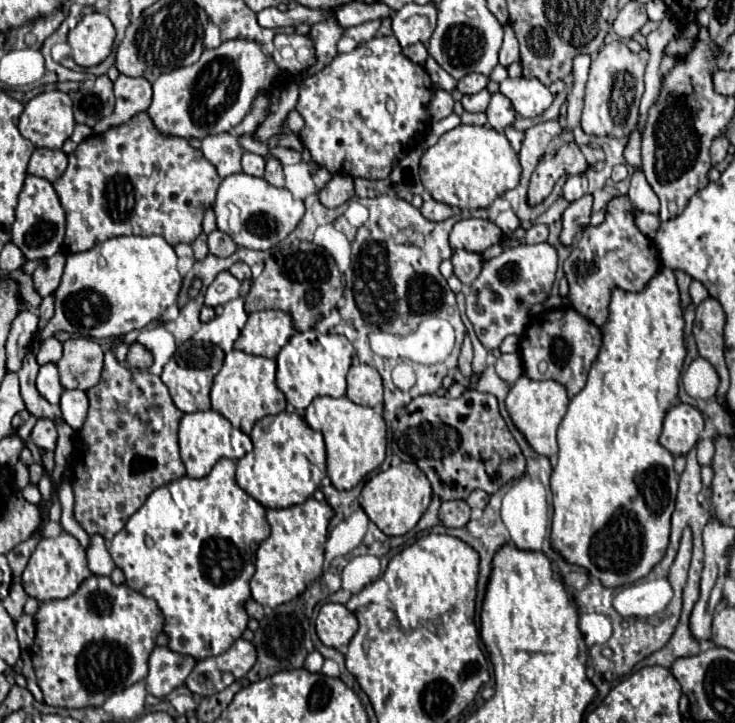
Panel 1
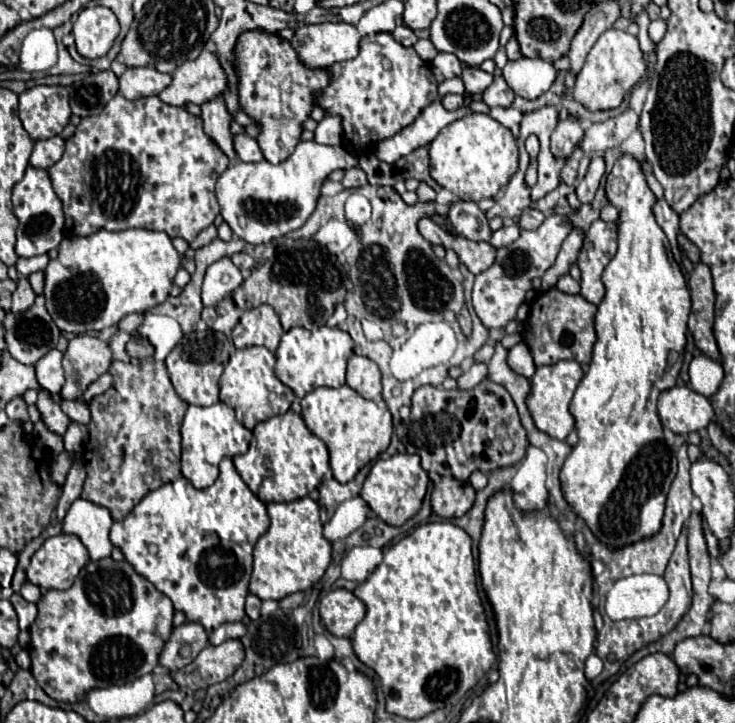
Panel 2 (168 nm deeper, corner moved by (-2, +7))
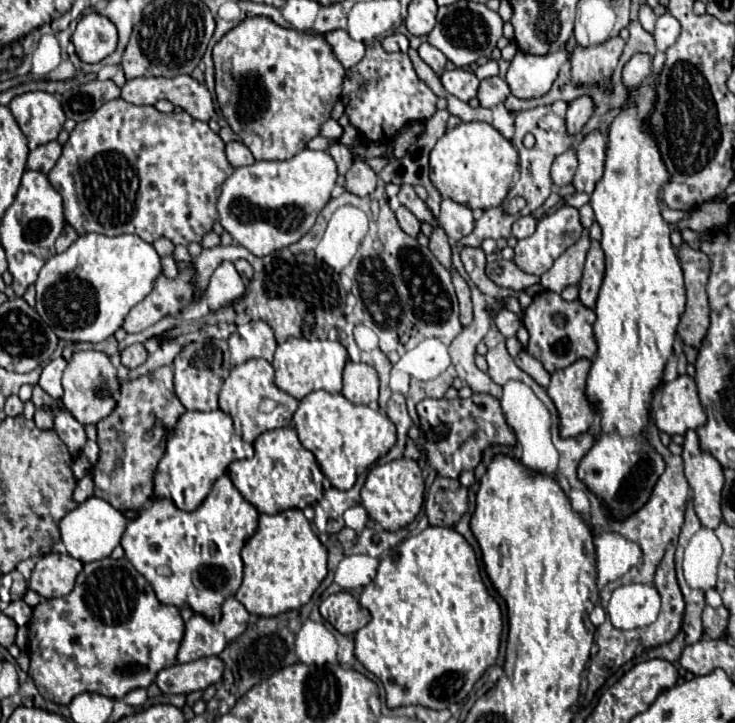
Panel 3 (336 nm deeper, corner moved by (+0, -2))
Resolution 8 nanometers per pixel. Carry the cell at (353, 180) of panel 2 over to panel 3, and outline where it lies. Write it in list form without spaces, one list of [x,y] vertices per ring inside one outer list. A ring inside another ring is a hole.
[[[355,161],[351,165],[351,169],[347,171],[345,179],[347,179],[345,189],[353,195],[359,195],[359,197],[373,193],[375,187],[377,187],[377,175],[363,161]]]

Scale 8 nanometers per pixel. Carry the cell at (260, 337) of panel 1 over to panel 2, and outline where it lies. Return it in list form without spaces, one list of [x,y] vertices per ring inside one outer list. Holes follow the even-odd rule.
[[[259,306],[253,310],[243,312],[239,324],[233,328],[233,342],[235,348],[245,346],[265,346],[267,350],[275,352],[281,340],[283,328],[279,316],[271,306]]]

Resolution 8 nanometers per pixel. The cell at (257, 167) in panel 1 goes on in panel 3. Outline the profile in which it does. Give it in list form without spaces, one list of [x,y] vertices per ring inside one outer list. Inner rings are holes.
[[[229,143],[227,145],[227,159],[233,167],[245,167],[245,165],[255,163],[251,151],[243,143]]]

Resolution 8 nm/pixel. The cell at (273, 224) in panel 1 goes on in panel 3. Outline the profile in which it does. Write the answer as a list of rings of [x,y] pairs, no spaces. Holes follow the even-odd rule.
[[[305,149],[287,161],[255,161],[249,167],[235,169],[233,175],[223,183],[217,201],[217,211],[221,217],[219,223],[227,233],[231,233],[233,241],[249,249],[253,255],[265,257],[277,249],[283,249],[299,241],[313,227],[315,217],[331,197],[335,181],[337,181],[337,165],[327,151]]]

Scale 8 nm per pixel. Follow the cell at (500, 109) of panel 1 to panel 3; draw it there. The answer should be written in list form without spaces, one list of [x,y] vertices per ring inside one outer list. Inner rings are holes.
[[[489,77],[481,81],[481,89],[477,95],[481,107],[497,107],[507,97],[509,97],[509,87],[501,77]]]

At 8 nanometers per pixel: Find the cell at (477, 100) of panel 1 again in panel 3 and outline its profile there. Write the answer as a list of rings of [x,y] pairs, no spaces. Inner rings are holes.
[[[447,69],[441,77],[443,87],[447,89],[447,93],[455,95],[461,101],[469,101],[473,97],[477,97],[477,89],[479,89],[479,79],[473,71],[467,69]]]

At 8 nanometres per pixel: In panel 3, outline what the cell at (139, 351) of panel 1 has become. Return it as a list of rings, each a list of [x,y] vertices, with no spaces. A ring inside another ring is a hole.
[[[133,343],[129,347],[125,347],[121,351],[121,363],[127,367],[127,369],[135,369],[139,365],[143,365],[147,359],[147,351],[141,343]]]

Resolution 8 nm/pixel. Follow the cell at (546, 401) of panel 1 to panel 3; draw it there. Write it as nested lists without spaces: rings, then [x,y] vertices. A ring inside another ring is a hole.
[[[581,359],[551,375],[547,395],[557,407],[559,435],[563,439],[585,433],[587,427],[595,421],[595,411],[587,403],[587,397],[583,393],[589,367],[591,367],[591,361]]]

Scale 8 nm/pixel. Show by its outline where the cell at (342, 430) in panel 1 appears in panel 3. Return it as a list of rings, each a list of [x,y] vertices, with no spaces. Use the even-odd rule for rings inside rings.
[[[313,391],[299,403],[293,423],[303,447],[317,457],[325,477],[341,491],[351,489],[357,475],[371,467],[381,455],[389,453],[395,445],[395,425],[387,415],[379,413],[378,397],[375,403],[355,405],[341,393],[331,395],[327,391]]]

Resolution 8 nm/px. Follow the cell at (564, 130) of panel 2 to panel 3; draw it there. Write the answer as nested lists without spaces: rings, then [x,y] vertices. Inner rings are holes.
[[[579,97],[577,101],[573,101],[567,109],[567,119],[565,119],[567,135],[581,133],[591,115],[593,115],[593,103],[589,97]]]

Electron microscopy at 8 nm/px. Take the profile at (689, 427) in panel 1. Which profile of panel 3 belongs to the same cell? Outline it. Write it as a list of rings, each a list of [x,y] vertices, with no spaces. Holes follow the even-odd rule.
[[[681,375],[671,383],[663,383],[663,397],[661,397],[661,407],[655,413],[655,425],[659,431],[667,435],[685,435],[689,429],[699,429],[707,421],[705,409],[699,401],[697,395],[697,385],[689,375]]]

